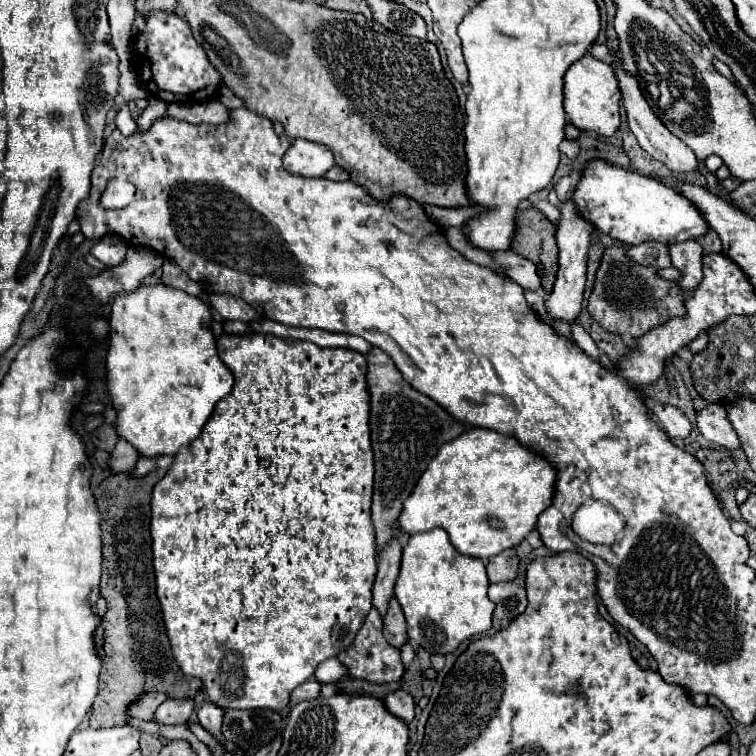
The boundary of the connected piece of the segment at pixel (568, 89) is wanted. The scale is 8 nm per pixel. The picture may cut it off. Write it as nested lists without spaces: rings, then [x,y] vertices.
[[[586,54],[574,62],[564,76],[564,110],[568,114],[568,120],[576,128],[584,132],[596,132],[596,136],[602,138],[612,136],[620,126],[620,90],[612,72],[614,70],[610,64]]]

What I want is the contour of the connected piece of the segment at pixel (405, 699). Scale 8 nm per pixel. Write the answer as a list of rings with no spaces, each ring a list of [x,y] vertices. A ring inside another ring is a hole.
[[[396,690],[396,692],[386,694],[384,704],[394,716],[402,718],[404,722],[410,722],[414,718],[414,698],[406,690]]]

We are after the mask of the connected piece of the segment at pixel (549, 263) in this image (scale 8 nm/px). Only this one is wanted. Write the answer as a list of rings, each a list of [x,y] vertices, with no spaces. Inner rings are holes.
[[[526,208],[516,216],[512,250],[538,266],[544,294],[550,294],[558,270],[558,246],[554,232],[556,226],[536,208]]]

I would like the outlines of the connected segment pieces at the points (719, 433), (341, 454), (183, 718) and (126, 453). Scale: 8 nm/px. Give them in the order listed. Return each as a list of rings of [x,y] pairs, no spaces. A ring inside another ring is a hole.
[[[710,404],[710,406],[706,406],[696,416],[696,422],[698,422],[700,434],[706,440],[710,440],[710,442],[714,442],[718,446],[724,446],[728,450],[738,450],[742,446],[738,434],[734,432],[732,424],[726,418],[726,410],[724,410],[722,404]]]
[[[224,334],[218,338],[216,342],[218,346],[218,354],[220,360],[230,368],[232,376],[234,376],[234,388],[232,392],[222,398],[222,402],[216,404],[210,420],[206,422],[204,430],[200,432],[200,436],[196,440],[192,440],[188,446],[184,446],[176,456],[174,462],[170,466],[170,470],[166,472],[166,476],[162,480],[156,482],[154,492],[151,496],[151,522],[150,533],[152,537],[152,552],[154,552],[154,574],[156,574],[156,594],[162,606],[162,618],[166,622],[166,636],[170,638],[170,650],[174,654],[174,660],[178,662],[178,668],[192,678],[200,678],[202,686],[206,688],[206,694],[210,698],[212,704],[220,706],[222,710],[232,710],[232,708],[244,708],[244,710],[254,710],[254,708],[268,708],[268,710],[282,710],[288,706],[290,702],[290,694],[296,686],[304,684],[306,680],[310,680],[318,668],[320,662],[338,656],[338,652],[346,650],[366,614],[372,608],[372,584],[374,584],[374,576],[376,576],[376,546],[374,546],[374,526],[370,522],[370,498],[372,498],[372,484],[374,484],[374,456],[372,456],[372,446],[370,446],[370,428],[368,428],[368,414],[370,414],[370,394],[366,390],[366,358],[364,354],[356,352],[356,350],[348,350],[348,348],[320,348],[312,342],[306,340],[292,340],[292,338],[278,338],[278,336],[270,336],[270,334],[244,334],[244,336],[234,336],[234,334]]]
[[[166,700],[154,714],[156,724],[186,724],[194,710],[192,700]]]
[[[124,438],[118,440],[116,448],[112,450],[112,460],[110,460],[110,468],[112,472],[132,472],[136,460],[140,458],[138,450],[128,446],[128,442]]]

